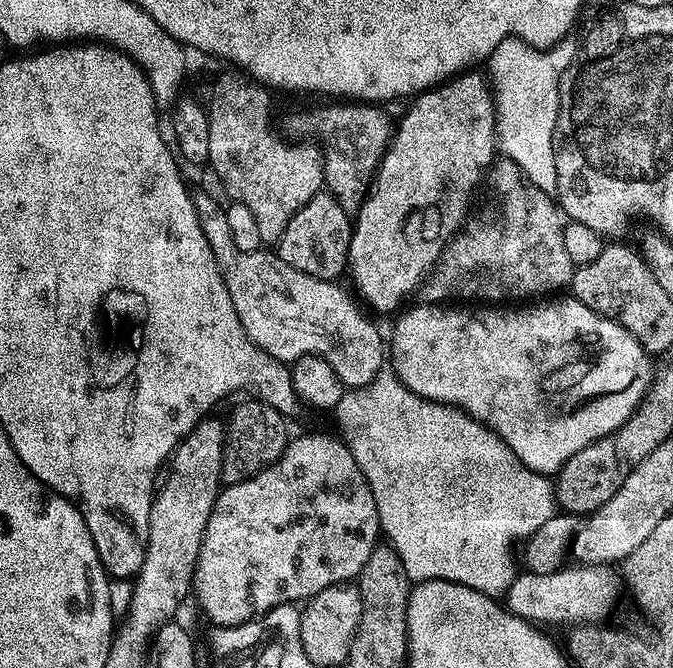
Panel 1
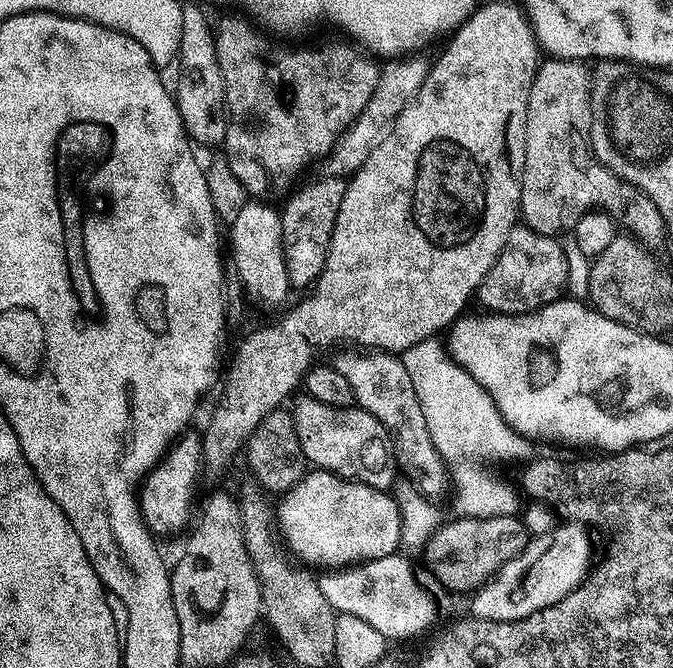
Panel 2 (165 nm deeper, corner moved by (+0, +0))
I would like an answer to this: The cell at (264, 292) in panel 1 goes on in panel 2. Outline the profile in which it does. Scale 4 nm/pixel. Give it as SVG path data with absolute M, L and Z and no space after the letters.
M352 350L344 352L334 366L346 382L354 390L354 401L364 408L378 422L382 422L388 431L389 441L394 449L399 469L412 478L411 483L428 496L446 488L446 469L444 459L438 454L434 442L430 438L430 430L426 430L426 418L422 418L422 406L418 406L418 398L414 394L414 382L410 382L410 374L406 374L406 366L399 355L379 350Z

